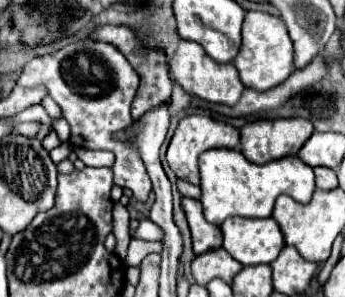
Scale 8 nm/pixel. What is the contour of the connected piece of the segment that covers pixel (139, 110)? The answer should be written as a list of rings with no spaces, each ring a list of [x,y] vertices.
[[[103,25],[99,27],[97,33],[91,35],[93,39],[97,41],[105,41],[105,43],[111,43],[115,45],[125,57],[127,61],[133,65],[133,69],[137,71],[137,75],[141,77],[141,85],[139,85],[139,91],[135,95],[135,101],[133,101],[133,107],[131,107],[131,113],[133,113],[133,119],[139,119],[143,117],[149,109],[165,103],[171,99],[171,79],[169,79],[169,67],[167,67],[167,57],[161,53],[161,51],[147,51],[139,41],[137,37],[131,33],[131,29],[127,27],[113,27],[113,25]]]

